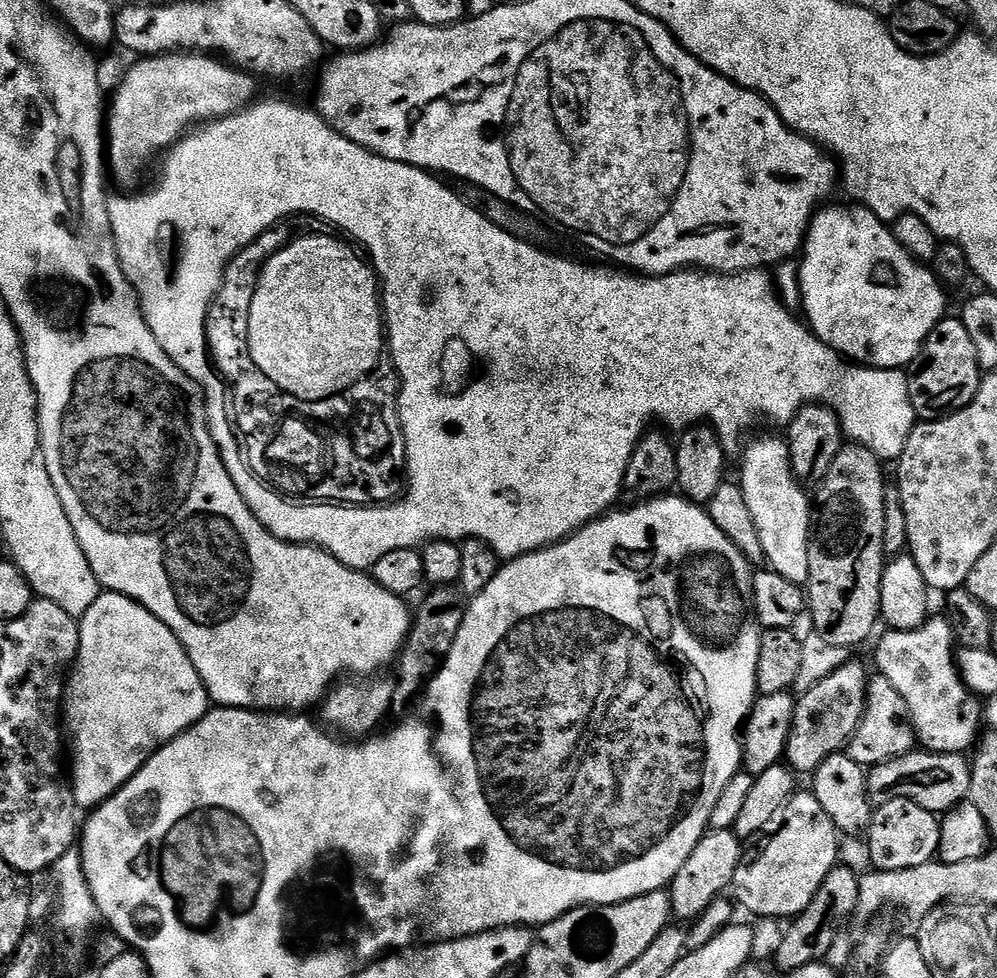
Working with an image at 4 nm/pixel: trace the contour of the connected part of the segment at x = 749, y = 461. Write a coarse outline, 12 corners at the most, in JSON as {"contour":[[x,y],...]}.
{"contour":[[783,435],[743,449],[738,483],[767,567],[807,585],[814,504]]}

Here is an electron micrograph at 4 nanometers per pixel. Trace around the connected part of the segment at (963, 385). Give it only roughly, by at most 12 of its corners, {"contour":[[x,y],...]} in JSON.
{"contour":[[963,319],[937,322],[908,376],[921,421],[978,394],[978,350]]}

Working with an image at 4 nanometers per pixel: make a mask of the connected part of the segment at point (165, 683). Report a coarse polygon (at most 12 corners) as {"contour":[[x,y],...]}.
{"contour":[[101,591],[64,685],[77,809],[210,710],[182,642]]}

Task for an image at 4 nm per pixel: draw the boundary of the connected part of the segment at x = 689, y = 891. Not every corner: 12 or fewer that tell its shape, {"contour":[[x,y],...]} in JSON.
{"contour":[[705,832],[670,885],[673,917],[697,920],[733,887],[742,840]]}

